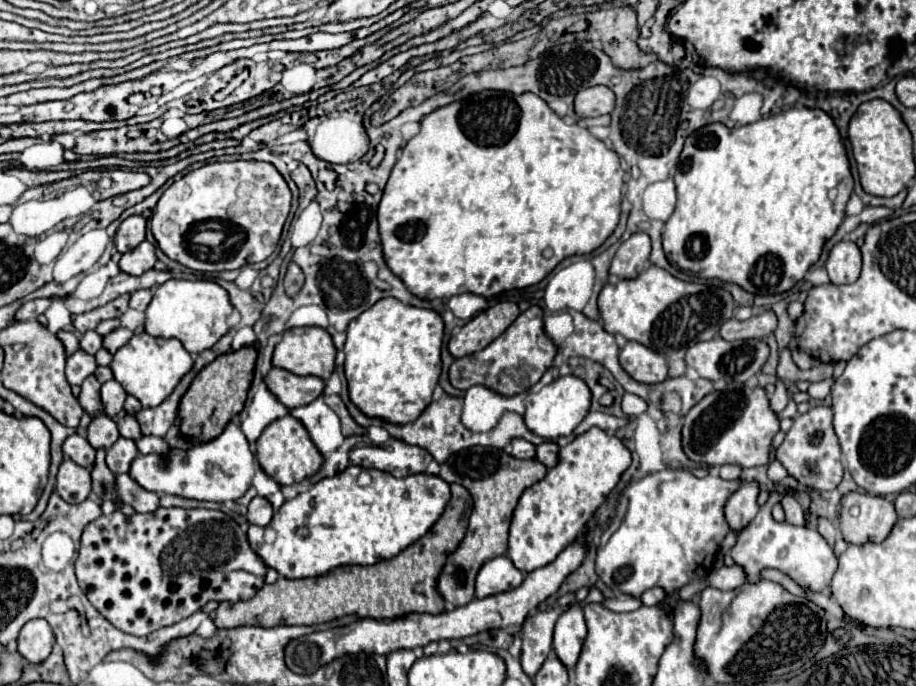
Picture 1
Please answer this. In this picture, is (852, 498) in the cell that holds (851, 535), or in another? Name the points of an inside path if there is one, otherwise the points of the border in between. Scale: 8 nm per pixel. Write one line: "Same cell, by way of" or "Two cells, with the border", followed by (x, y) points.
Same cell, by way of (846, 510)

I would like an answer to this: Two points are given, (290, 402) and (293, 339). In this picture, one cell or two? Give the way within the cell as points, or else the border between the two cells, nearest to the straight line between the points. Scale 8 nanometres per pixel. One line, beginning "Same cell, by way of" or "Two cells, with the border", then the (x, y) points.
Two cells, with the border (273, 366), (287, 369), (292, 373), (296, 373), (296, 375), (315, 375), (320, 377), (320, 379), (324, 379), (325, 382)

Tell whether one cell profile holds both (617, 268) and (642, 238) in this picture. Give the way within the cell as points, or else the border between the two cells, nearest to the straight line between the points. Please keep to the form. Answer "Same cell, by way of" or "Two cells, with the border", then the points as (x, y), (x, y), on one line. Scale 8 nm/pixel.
Same cell, by way of (626, 271)

